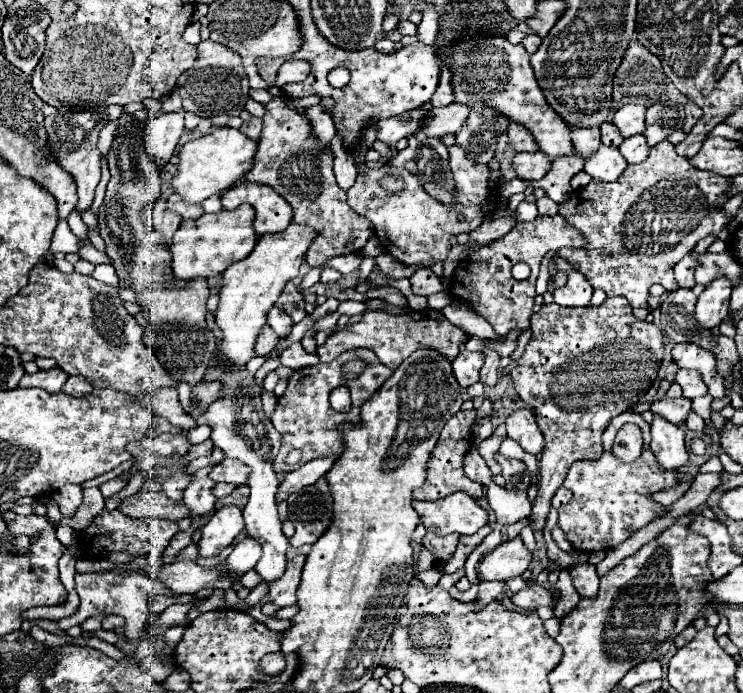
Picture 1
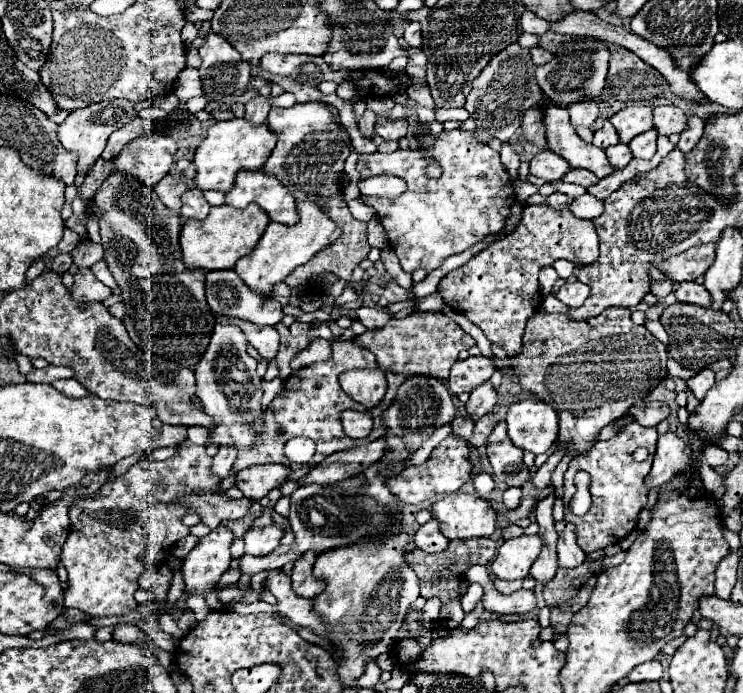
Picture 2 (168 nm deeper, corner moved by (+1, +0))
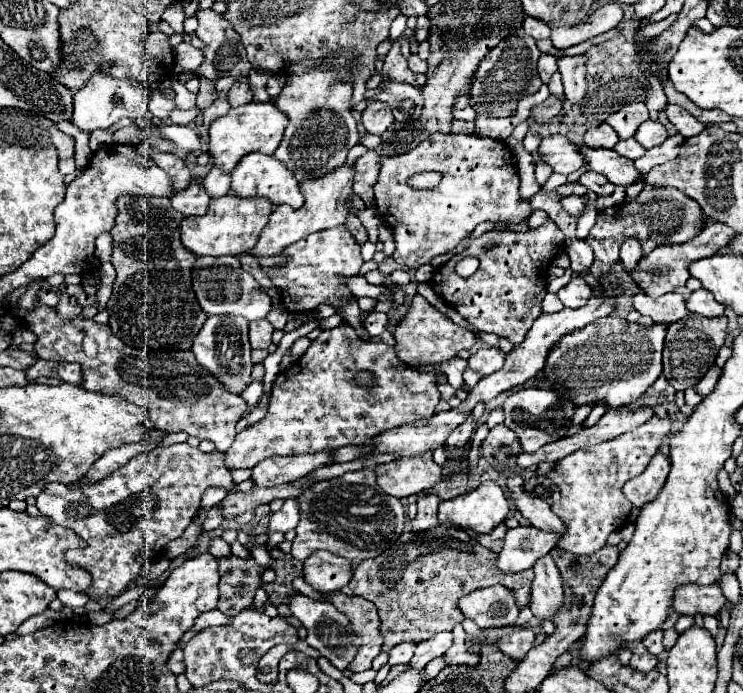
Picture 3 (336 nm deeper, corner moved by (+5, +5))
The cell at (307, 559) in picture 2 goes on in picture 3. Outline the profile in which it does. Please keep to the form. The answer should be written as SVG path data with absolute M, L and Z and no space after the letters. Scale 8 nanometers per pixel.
M315 551L309 559L305 559L305 581L315 591L339 591L351 581L353 563L339 555L331 555L329 551Z

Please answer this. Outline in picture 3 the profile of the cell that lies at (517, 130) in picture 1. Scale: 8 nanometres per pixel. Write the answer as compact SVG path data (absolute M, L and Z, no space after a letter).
M549 95L549 99L545 99L541 105L537 105L531 111L531 119L539 121L539 123L547 123L555 115L559 115L561 109L563 109L563 101L557 95Z

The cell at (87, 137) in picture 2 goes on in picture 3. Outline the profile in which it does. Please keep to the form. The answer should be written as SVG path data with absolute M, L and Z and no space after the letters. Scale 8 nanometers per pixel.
M111 63L101 65L101 69L95 69L95 73L87 81L87 85L83 89L79 89L73 97L75 99L75 113L73 113L71 123L77 125L79 129L87 131L87 133L91 133L95 129L111 127L123 115L129 117L129 119L137 119L137 117L151 119L151 113L149 113L149 107L147 107L147 99L151 95L151 89L139 85L137 81L113 79L109 69L111 69Z

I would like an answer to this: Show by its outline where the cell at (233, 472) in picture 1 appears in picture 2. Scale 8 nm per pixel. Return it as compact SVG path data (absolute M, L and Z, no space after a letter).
M263 464L263 466L251 466L243 472L235 474L235 486L245 494L245 498L259 500L267 496L271 488L277 488L285 482L291 468L283 464Z

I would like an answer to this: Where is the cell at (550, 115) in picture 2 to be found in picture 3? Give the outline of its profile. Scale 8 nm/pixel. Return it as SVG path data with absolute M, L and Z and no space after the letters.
M581 147L581 151L583 151L583 157L585 157L585 163L593 171L603 173L615 185L629 187L629 185L637 183L637 179L641 177L639 171L635 169L633 161L627 159L627 157L621 157L613 149L587 149L587 147Z

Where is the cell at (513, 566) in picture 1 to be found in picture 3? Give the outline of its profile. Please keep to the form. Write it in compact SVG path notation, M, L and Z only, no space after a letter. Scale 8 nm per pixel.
M515 527L509 529L505 535L503 549L497 557L497 567L501 571L513 571L519 573L523 569L529 569L547 555L557 541L561 539L559 533L541 531L537 527Z

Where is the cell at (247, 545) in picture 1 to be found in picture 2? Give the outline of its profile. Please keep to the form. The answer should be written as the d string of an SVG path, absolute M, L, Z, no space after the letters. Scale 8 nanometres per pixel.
M271 524L265 528L251 528L243 540L245 540L245 554L251 556L265 556L269 552L273 552L279 546L283 532L279 526Z

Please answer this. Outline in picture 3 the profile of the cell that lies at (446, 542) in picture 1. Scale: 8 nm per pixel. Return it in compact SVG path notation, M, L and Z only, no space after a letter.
M423 495L417 499L417 517L411 521L413 531L427 531L437 525L437 495Z

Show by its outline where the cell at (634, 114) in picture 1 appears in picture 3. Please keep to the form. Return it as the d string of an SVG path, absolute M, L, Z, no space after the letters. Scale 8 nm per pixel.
M631 103L631 105L621 107L617 113L609 115L607 123L617 131L621 139L627 139L627 137L633 137L639 125L647 119L649 119L649 113L647 113L645 103Z

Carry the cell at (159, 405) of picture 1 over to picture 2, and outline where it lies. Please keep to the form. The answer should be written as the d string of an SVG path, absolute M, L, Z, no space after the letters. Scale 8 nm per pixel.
M191 426L191 428L187 428L187 432L189 432L189 440L195 442L195 444L207 444L207 440L209 440L209 430L207 428Z

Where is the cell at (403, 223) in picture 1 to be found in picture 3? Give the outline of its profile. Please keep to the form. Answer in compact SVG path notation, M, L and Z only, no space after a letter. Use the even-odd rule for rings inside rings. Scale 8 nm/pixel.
M435 133L407 155L383 157L374 193L380 218L393 229L397 243L393 259L411 269L453 251L483 221L525 223L533 213L529 199L519 195L513 151L505 141L479 135ZM419 171L437 171L443 179L435 189L419 191L407 185L407 177Z

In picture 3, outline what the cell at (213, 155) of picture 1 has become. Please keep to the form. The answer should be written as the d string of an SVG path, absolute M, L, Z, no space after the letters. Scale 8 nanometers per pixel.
M253 101L253 103L241 105L241 107L229 109L227 115L223 115L211 123L211 129L209 129L211 163L229 173L239 163L239 159L247 153L259 151L265 155L273 155L275 149L279 147L281 139L283 139L283 131L287 127L287 123L289 123L287 115L283 115L275 107L273 101L267 101L267 103L255 103Z

